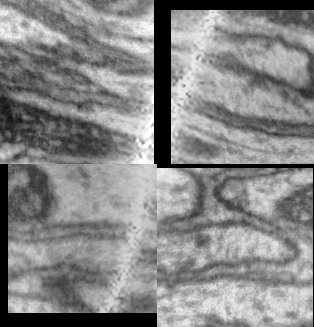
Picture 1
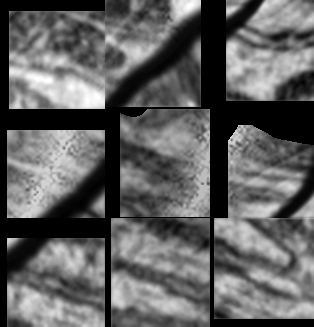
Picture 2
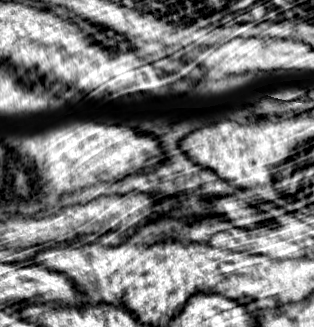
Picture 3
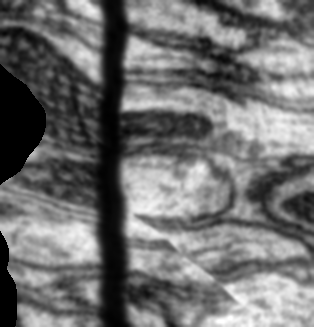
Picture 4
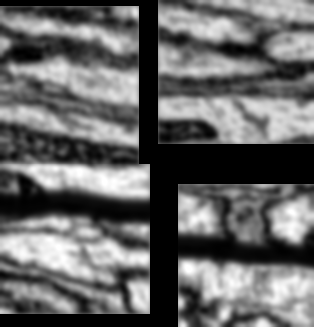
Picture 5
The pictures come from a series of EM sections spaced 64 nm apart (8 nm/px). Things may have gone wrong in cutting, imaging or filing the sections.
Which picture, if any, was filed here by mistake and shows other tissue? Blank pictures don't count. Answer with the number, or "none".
none

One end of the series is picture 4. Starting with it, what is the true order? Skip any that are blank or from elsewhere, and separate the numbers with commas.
4, 5, 1, 2, 3

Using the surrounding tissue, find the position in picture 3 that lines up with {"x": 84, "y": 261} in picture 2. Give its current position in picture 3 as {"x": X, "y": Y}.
{"x": 194, "y": 206}

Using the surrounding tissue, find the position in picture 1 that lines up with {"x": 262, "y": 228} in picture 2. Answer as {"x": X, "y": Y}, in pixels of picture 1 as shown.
{"x": 255, "y": 229}

